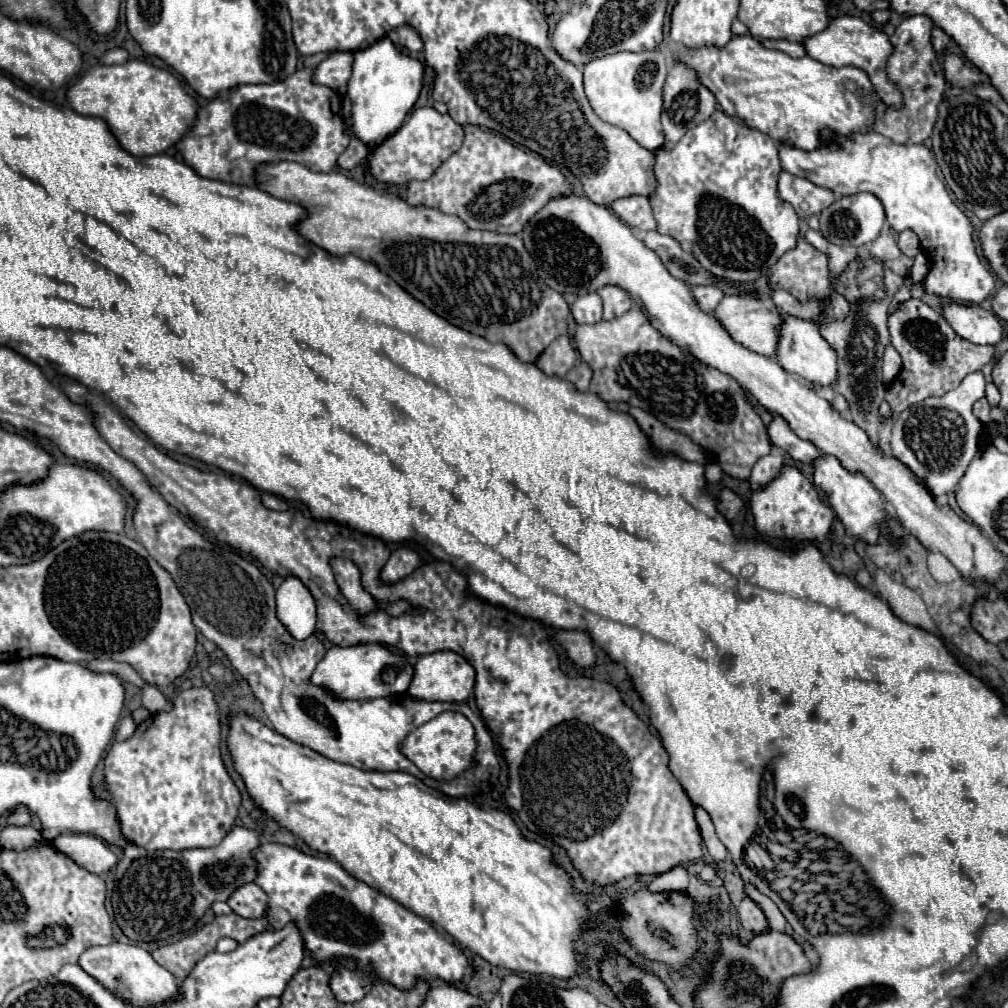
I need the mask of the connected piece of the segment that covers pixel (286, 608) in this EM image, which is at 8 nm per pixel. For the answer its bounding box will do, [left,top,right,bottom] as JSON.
[276,576,316,640]

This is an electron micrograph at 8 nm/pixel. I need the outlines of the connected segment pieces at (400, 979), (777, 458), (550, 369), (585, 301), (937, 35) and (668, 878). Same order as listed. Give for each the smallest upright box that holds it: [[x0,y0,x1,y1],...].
[[252,842,474,1002],[750,454,784,492],[536,336,576,378],[570,292,602,324],[932,28,950,54],[648,864,688,892]]

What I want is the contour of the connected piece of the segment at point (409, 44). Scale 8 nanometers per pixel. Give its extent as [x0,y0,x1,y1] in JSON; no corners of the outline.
[390,24,422,52]

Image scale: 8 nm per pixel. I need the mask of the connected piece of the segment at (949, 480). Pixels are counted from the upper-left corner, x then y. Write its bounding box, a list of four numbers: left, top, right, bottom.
[892,372,986,496]

